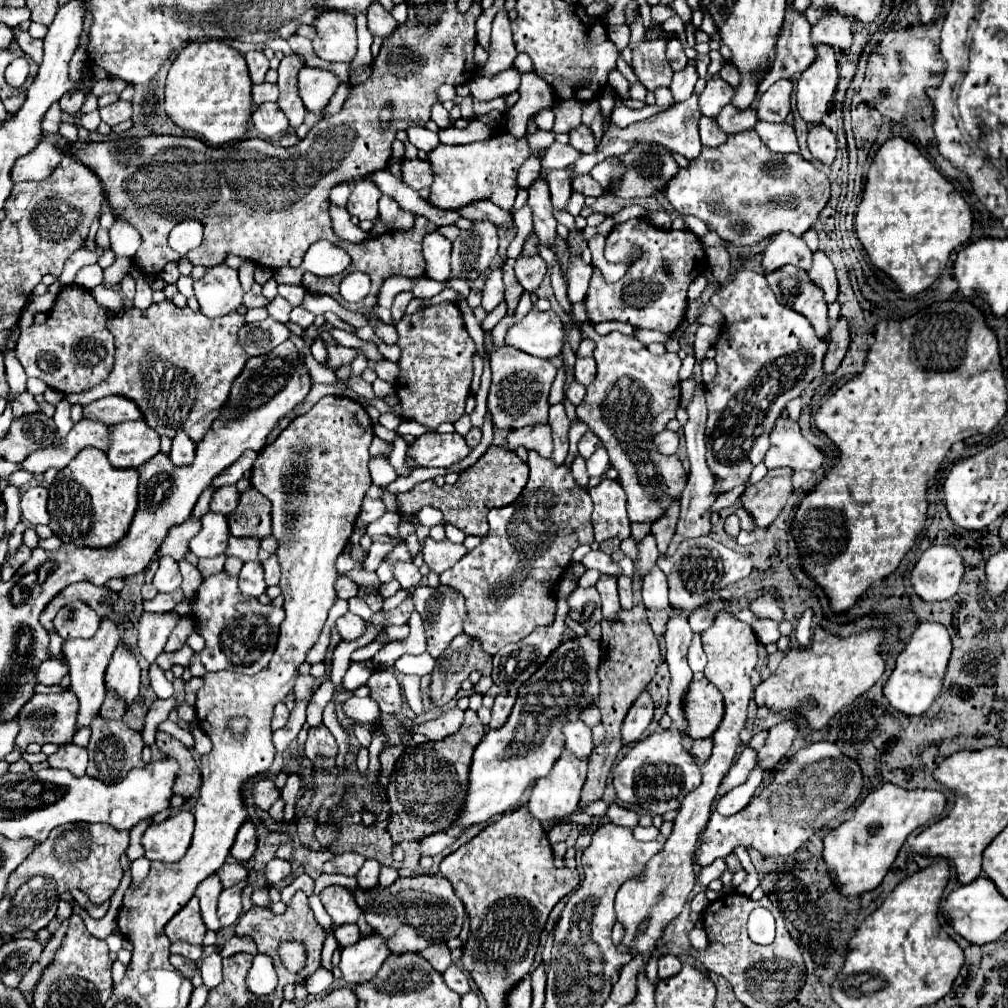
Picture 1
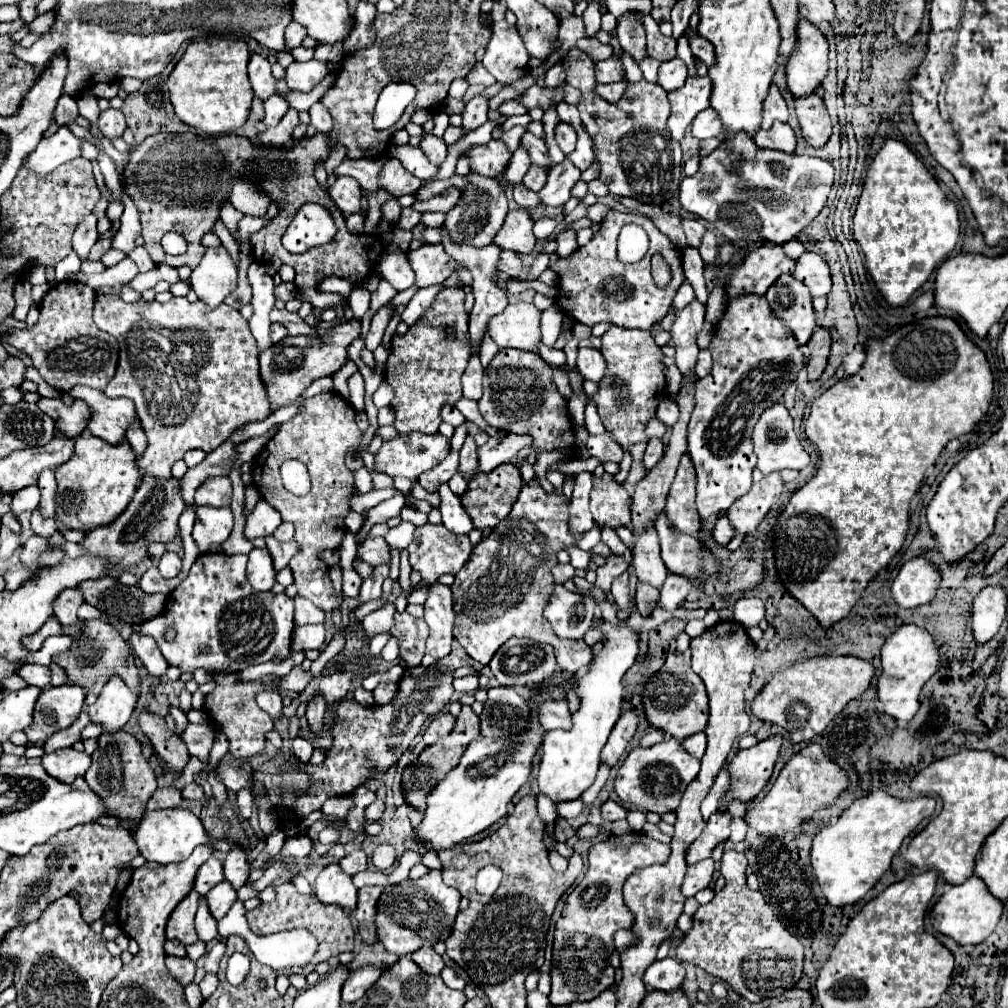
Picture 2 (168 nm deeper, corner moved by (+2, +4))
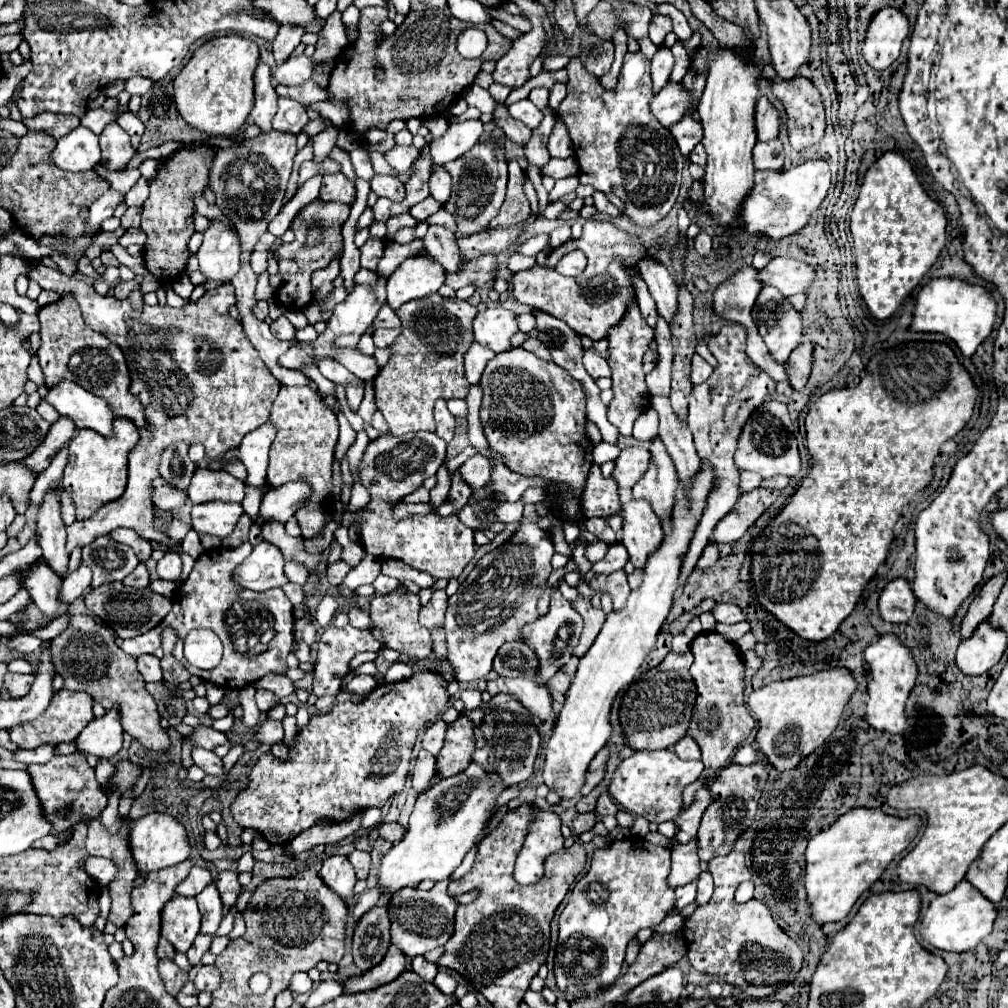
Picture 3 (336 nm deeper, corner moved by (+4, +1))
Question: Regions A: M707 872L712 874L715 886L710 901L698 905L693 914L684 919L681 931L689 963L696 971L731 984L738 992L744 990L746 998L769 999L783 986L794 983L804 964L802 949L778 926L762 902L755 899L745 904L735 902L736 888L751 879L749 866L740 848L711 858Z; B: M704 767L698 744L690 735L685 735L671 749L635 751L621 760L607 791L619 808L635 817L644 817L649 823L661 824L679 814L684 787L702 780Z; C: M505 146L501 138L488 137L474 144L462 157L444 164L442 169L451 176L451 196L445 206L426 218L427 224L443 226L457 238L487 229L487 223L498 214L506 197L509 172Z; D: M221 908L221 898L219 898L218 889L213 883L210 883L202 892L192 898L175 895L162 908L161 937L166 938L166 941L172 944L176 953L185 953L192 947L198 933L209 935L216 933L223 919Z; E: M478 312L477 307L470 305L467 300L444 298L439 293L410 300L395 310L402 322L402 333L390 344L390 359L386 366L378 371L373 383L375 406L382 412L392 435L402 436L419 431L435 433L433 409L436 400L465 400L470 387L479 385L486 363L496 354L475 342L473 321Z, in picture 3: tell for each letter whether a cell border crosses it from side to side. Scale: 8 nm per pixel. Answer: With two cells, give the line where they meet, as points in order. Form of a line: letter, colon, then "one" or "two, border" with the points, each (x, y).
A: one
B: two, border (671, 748), (681, 759), (700, 759)
C: two, border (442, 207), (454, 218), (455, 232)
D: two, border (195, 896), (196, 905), (200, 913), (199, 932)
E: two, border (474, 342), (463, 355), (464, 375), (471, 385)

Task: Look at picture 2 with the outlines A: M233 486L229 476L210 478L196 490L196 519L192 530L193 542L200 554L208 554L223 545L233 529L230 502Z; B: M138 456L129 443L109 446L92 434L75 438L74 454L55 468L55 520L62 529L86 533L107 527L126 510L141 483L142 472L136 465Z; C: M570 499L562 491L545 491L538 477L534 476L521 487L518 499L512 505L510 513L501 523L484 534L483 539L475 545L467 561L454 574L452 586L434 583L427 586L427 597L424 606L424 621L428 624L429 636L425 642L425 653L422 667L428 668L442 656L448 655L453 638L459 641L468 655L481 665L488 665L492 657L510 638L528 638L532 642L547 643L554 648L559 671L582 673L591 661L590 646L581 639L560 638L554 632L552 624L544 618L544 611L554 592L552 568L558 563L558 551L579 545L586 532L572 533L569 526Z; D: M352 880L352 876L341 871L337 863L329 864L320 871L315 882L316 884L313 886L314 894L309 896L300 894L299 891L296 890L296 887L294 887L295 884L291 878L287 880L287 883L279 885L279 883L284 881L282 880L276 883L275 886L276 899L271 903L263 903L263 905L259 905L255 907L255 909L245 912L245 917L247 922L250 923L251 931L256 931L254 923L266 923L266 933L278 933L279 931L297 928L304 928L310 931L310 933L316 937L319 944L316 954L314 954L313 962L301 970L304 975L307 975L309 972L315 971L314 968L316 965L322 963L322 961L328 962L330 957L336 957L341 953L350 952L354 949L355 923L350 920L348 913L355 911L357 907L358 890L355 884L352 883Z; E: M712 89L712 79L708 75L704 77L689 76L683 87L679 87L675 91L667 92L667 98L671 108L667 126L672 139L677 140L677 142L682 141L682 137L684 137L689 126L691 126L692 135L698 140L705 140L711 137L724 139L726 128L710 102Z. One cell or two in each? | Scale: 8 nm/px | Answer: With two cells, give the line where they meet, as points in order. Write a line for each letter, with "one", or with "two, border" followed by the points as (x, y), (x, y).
A: two, border (197, 506), (213, 506), (229, 506)
B: one
C: two, border (451, 587), (455, 611), (452, 629), (453, 637)
D: two, border (314, 894), (325, 904), (337, 905), (347, 913)
E: two, border (710, 106), (704, 108), (692, 120), (691, 125)

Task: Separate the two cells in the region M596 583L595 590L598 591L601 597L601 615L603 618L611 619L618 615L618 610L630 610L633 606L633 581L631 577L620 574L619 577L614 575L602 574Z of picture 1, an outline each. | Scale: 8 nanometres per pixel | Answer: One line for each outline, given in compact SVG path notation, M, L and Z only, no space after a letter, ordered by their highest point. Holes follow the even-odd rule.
M602 574L599 578L595 590L601 597L601 615L606 619L615 618L618 610L621 609L617 592L617 577Z
M623 574L617 577L617 592L621 608L630 610L633 606L633 581L631 577Z

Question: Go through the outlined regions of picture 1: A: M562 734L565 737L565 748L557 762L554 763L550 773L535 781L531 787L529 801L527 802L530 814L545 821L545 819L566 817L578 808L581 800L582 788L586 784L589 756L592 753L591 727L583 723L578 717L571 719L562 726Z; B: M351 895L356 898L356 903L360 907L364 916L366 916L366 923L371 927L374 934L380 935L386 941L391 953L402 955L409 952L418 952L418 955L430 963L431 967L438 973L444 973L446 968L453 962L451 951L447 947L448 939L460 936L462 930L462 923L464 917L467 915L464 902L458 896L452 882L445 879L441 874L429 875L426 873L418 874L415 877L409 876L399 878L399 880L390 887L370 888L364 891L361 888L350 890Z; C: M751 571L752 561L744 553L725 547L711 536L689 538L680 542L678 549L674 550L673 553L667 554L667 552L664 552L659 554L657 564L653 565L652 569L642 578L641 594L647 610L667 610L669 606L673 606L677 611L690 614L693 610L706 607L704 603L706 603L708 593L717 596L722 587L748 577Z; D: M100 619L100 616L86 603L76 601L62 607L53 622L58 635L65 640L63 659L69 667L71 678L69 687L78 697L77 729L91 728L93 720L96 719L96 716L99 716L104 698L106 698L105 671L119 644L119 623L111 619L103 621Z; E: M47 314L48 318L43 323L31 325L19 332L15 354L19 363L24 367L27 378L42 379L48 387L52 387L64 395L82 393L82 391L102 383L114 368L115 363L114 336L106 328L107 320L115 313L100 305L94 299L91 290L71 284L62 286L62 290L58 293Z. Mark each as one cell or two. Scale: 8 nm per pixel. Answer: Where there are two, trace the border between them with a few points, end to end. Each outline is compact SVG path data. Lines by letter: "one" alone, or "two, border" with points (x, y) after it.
A: two, border (565, 748), (569, 748), (580, 758), (588, 757)
B: two, border (445, 943), (431, 943), (418, 952)
C: two, border (657, 564), (666, 577), (668, 601), (671, 605)
D: two, border (101, 621), (96, 632), (89, 638), (77, 637), (65, 640)
E: one

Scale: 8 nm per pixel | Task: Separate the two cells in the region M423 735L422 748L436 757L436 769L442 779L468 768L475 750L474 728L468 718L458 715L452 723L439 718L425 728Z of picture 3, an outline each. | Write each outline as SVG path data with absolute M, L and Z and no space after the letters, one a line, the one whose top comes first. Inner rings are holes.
M458 715L455 722L448 723L443 747L436 757L436 769L439 776L456 776L468 768L471 754L475 750L474 728L465 716Z
M441 718L429 724L429 726L425 728L423 734L424 736L422 737L421 740L422 748L432 753L435 757L438 757L440 749L444 745L447 729L448 729L448 723L446 723Z

